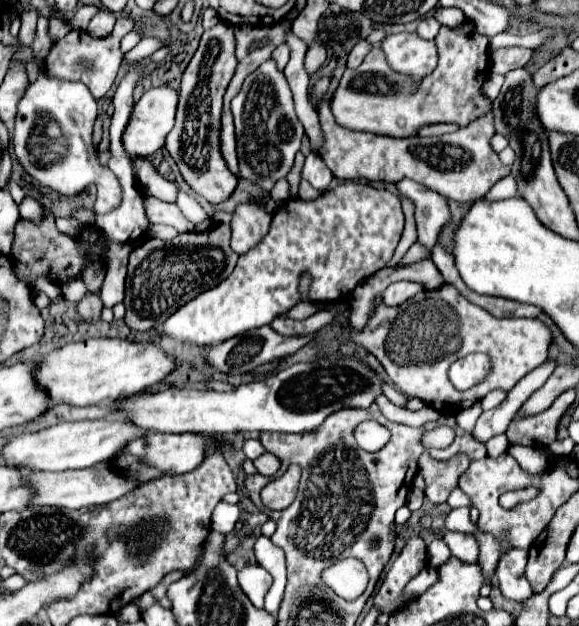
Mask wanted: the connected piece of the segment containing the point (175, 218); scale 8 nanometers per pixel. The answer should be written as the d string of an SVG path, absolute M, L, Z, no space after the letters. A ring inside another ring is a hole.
M144 193L144 209L146 209L146 217L150 223L170 225L178 233L186 233L186 231L194 229L194 225L182 215L178 205L174 205L174 203L164 203L164 201Z

